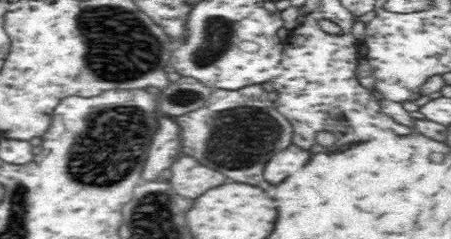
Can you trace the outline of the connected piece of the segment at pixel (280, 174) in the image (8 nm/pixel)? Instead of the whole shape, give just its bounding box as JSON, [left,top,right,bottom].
[264,144,311,183]

